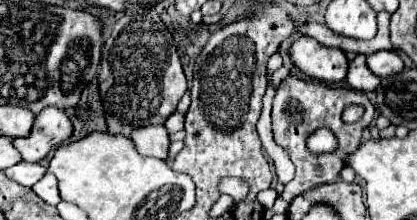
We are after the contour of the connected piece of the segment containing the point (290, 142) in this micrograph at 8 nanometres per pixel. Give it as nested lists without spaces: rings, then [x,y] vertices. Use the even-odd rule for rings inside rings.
[[[289,75],[287,79],[283,79],[281,85],[277,87],[277,95],[273,99],[273,137],[283,149],[289,151],[289,157],[295,165],[295,177],[283,187],[281,199],[291,203],[297,195],[301,195],[321,183],[337,181],[339,171],[347,165],[349,153],[357,151],[357,147],[361,145],[361,131],[365,125],[369,125],[373,121],[373,115],[375,115],[375,107],[361,91],[355,91],[349,87],[331,87],[331,85],[325,85],[319,81],[305,81],[295,75]],[[349,105],[361,105],[365,109],[363,117],[355,123],[345,123],[341,119],[345,107],[349,107]],[[321,127],[327,127],[329,131],[333,131],[333,135],[337,137],[337,149],[331,153],[313,155],[305,147],[305,137],[309,137],[309,133],[313,133],[313,129],[321,129]],[[315,163],[323,163],[323,175],[315,173]]]

